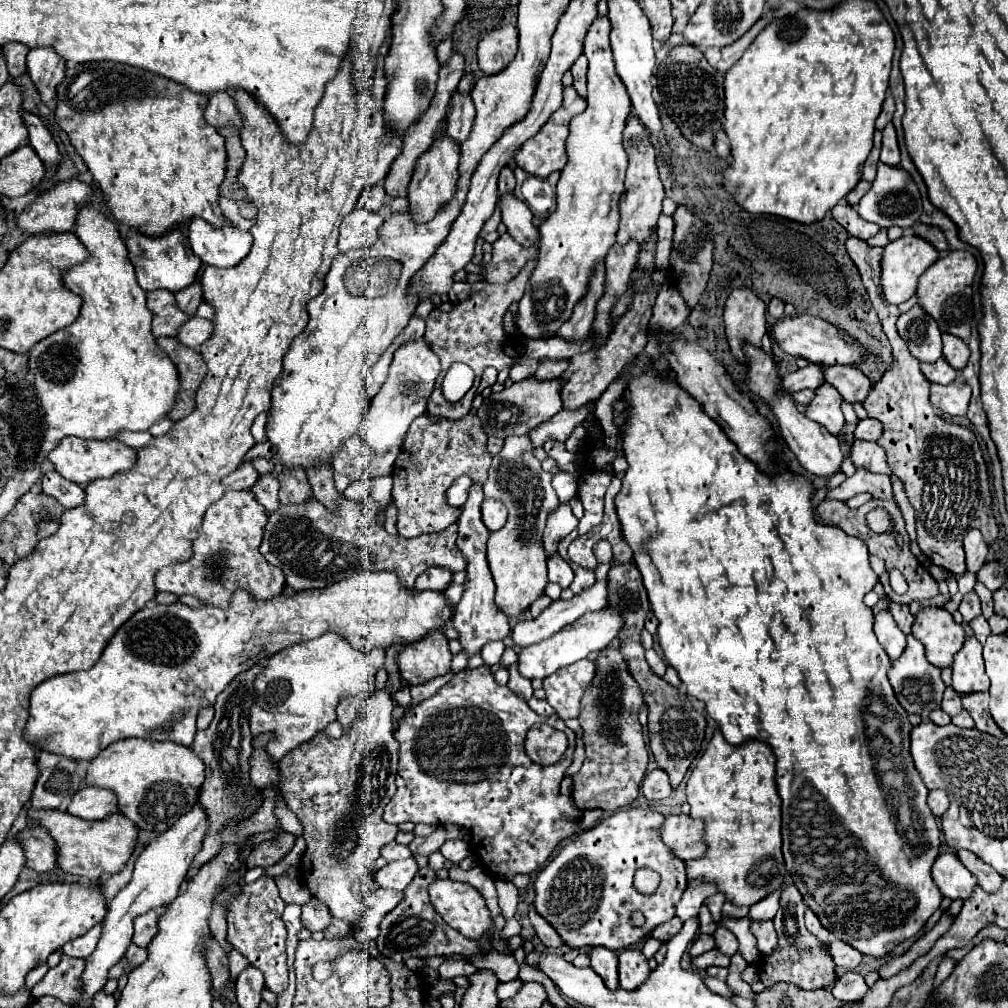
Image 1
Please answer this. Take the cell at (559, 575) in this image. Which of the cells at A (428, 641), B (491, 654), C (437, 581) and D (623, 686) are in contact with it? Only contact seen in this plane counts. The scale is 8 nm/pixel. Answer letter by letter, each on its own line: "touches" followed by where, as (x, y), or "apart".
A: apart
B: apart
C: apart
D: apart

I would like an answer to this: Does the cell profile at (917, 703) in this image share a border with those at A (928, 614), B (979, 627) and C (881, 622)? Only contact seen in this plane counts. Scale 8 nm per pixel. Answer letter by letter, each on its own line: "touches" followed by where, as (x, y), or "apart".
A: touches (925, 652)
B: apart
C: touches (903, 650)

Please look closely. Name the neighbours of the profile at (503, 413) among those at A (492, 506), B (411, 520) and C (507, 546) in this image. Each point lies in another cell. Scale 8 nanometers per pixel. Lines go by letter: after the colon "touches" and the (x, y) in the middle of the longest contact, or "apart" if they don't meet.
A: apart
B: touches (481, 425)
C: touches (515, 435)

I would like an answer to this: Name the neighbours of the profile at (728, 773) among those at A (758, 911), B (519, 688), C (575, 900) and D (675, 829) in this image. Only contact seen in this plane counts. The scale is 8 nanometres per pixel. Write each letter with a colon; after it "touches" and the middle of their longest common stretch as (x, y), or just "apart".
A: touches (768, 893)
B: apart
C: touches (686, 870)
D: touches (703, 838)

